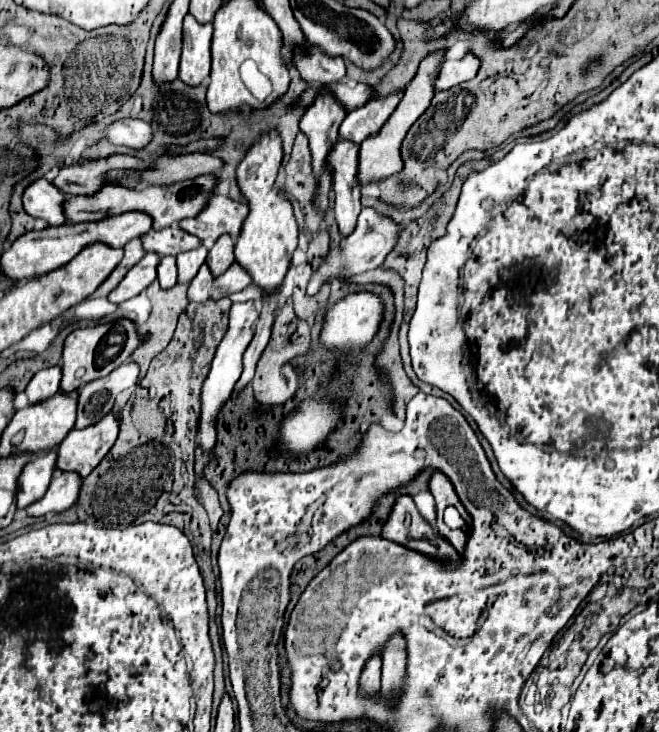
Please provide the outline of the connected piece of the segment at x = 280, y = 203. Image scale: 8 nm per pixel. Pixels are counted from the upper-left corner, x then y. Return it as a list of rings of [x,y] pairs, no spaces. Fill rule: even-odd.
[[[269,130],[253,142],[253,146],[247,150],[245,158],[237,166],[237,184],[243,198],[247,200],[249,214],[243,220],[241,234],[235,242],[235,260],[265,292],[277,290],[283,284],[291,256],[297,248],[297,222],[293,216],[293,206],[285,198],[285,194],[275,188],[281,158],[281,138],[275,130]]]

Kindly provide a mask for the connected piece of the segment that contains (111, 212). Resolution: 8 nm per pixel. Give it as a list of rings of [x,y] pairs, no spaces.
[[[211,174],[175,182],[169,186],[147,186],[141,190],[129,190],[109,184],[95,196],[69,196],[65,202],[65,216],[69,218],[69,222],[75,224],[75,222],[97,222],[107,216],[117,216],[123,212],[147,212],[147,216],[151,216],[153,220],[153,230],[161,230],[187,216],[197,216],[207,204],[207,198],[211,196],[213,188],[215,178]]]

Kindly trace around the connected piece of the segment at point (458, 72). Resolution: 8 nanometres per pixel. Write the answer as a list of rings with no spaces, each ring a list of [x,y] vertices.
[[[465,54],[461,60],[445,60],[439,70],[439,76],[435,78],[435,92],[449,90],[457,84],[475,78],[477,70],[479,70],[479,60],[473,54],[471,56]]]

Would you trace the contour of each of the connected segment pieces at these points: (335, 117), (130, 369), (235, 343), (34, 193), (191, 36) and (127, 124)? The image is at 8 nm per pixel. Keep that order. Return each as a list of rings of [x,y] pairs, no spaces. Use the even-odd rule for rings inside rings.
[[[323,92],[323,96],[315,96],[315,104],[311,108],[305,108],[305,114],[299,122],[301,132],[309,138],[309,148],[313,154],[313,170],[321,174],[315,206],[325,212],[329,208],[329,190],[331,190],[331,174],[325,168],[327,152],[333,148],[333,144],[339,138],[339,126],[345,118],[347,110],[339,100],[331,96],[331,92]]]
[[[125,362],[115,372],[95,382],[85,384],[77,398],[77,424],[75,428],[87,428],[97,424],[105,414],[111,412],[113,402],[119,392],[135,386],[139,376],[139,366],[135,362]]]
[[[241,302],[241,304],[233,304],[231,306],[231,312],[229,312],[229,328],[227,328],[227,334],[225,338],[221,340],[219,348],[217,348],[217,354],[211,362],[211,370],[209,370],[209,376],[203,384],[203,394],[201,394],[201,422],[199,422],[199,444],[203,446],[205,452],[211,452],[213,446],[215,446],[215,440],[217,440],[217,432],[215,432],[215,416],[219,414],[223,402],[231,396],[233,392],[233,386],[235,386],[235,380],[239,380],[241,372],[243,372],[243,352],[247,348],[247,344],[251,342],[253,338],[253,324],[257,322],[259,318],[259,312],[257,312],[257,306],[255,302]]]
[[[47,180],[33,182],[25,194],[23,194],[23,208],[33,218],[43,218],[49,222],[49,226],[59,226],[67,222],[63,216],[63,200],[65,194],[59,192],[53,184]]]
[[[185,16],[183,22],[183,54],[179,66],[179,78],[187,86],[199,86],[209,80],[211,72],[211,24],[199,24],[193,16]]]
[[[121,120],[115,122],[109,130],[107,130],[107,140],[117,144],[117,146],[127,146],[133,150],[143,150],[153,138],[151,126],[143,120]]]

